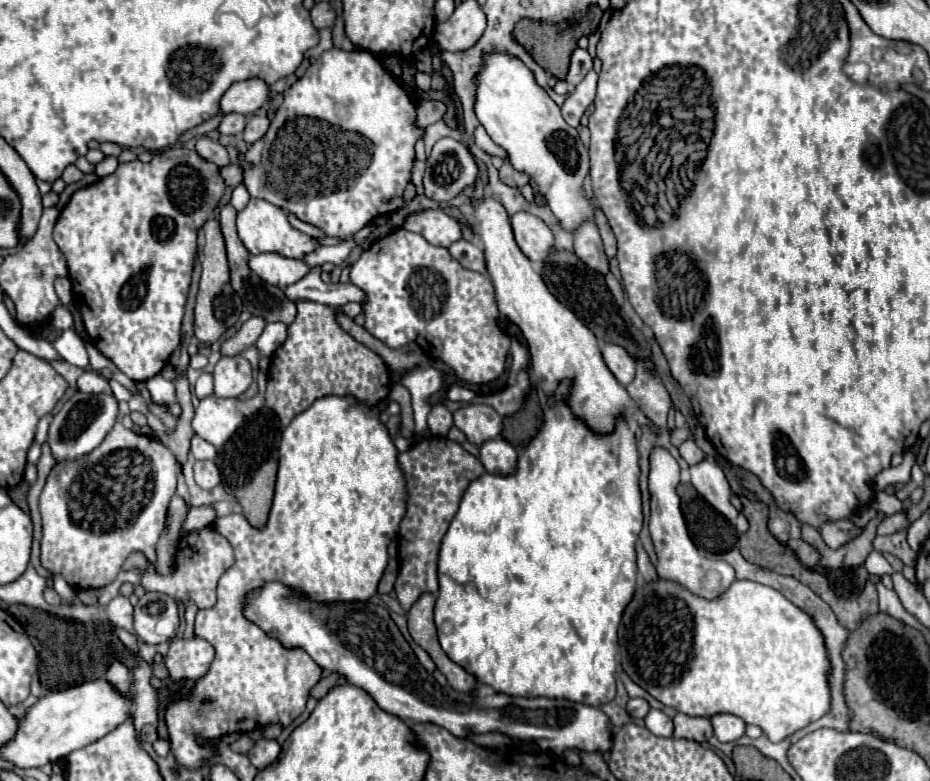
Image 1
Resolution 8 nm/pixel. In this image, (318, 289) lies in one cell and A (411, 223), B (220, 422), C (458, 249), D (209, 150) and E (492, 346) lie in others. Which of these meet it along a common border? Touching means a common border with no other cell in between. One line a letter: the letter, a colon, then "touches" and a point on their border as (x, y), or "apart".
A: apart
B: apart
C: apart
D: apart
E: touches (362, 290)

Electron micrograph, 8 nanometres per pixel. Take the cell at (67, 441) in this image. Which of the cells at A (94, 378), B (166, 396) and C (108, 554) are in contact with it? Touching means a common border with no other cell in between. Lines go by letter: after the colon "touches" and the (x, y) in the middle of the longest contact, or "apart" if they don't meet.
A: touches (93, 393)
B: apart
C: touches (91, 450)

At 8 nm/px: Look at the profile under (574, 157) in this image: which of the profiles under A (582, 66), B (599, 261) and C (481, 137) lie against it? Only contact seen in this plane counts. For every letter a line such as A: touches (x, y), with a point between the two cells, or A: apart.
A: apart
B: touches (582, 222)
C: touches (494, 140)

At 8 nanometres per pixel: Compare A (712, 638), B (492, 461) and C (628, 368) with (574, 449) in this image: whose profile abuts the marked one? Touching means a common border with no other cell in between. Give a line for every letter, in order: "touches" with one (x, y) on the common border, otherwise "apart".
A: touches (618, 627)
B: touches (508, 473)
C: apart

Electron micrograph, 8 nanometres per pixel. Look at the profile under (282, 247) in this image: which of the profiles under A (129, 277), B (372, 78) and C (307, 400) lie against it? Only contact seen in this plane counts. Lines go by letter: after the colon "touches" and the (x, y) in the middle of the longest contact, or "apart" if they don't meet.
A: apart
B: touches (269, 202)
C: apart

